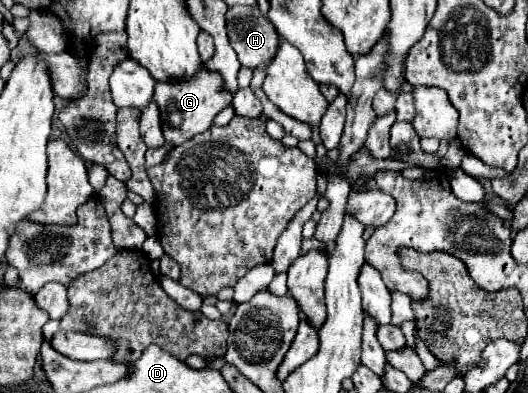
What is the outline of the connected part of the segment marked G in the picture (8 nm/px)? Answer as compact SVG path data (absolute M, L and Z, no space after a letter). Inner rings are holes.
M204 67L196 77L188 81L156 83L154 101L160 109L160 125L162 125L166 143L172 147L178 147L184 141L192 139L194 135L204 133L212 125L214 117L232 103L232 97L228 91L224 91L222 77L218 77L218 73L208 73Z

